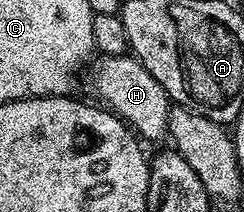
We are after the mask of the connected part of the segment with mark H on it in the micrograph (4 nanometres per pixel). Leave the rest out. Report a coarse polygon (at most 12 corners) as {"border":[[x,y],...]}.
{"border":[[134,55],[90,68],[100,101],[144,141],[164,139],[173,101]]}

